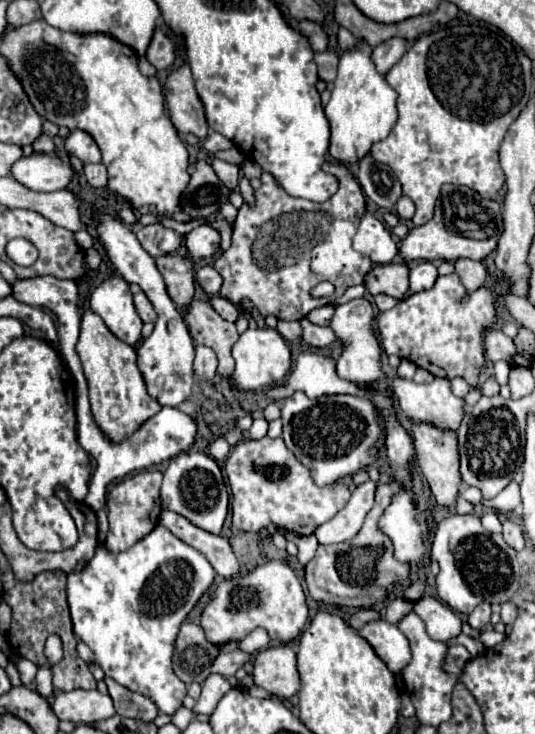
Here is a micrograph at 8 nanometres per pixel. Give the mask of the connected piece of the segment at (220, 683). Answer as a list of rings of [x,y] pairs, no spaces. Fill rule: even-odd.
[[[209,675],[203,683],[203,691],[201,691],[201,697],[199,697],[199,703],[193,707],[195,713],[205,713],[205,715],[211,715],[213,709],[217,707],[217,701],[229,693],[233,687],[231,683],[223,677],[223,675]]]

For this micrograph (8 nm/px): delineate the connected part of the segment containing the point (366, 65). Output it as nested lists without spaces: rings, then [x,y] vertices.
[[[363,43],[361,49],[341,53],[335,87],[331,91],[329,103],[325,105],[325,117],[331,127],[329,155],[339,163],[357,163],[359,159],[363,159],[377,141],[389,135],[397,119],[397,95],[387,85],[385,77],[375,71],[369,55],[371,47],[367,43]]]

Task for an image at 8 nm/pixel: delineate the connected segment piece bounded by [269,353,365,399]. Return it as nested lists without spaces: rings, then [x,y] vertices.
[[[301,353],[293,363],[287,383],[271,387],[269,397],[283,399],[293,395],[295,391],[303,391],[311,399],[321,395],[337,395],[337,393],[349,393],[359,397],[365,395],[365,391],[359,389],[355,383],[337,377],[333,357],[323,357],[317,353]]]

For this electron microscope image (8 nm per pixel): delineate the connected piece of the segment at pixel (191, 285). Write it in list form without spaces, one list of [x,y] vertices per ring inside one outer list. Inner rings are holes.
[[[165,255],[157,259],[157,267],[167,283],[169,297],[185,315],[195,299],[195,277],[191,261],[181,255]]]

